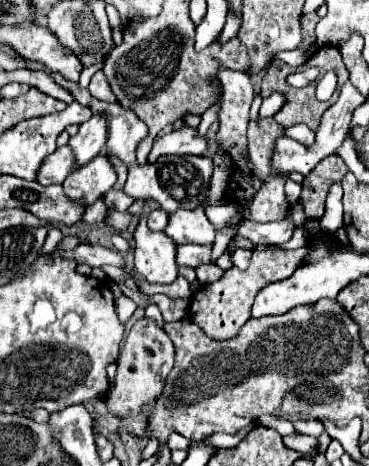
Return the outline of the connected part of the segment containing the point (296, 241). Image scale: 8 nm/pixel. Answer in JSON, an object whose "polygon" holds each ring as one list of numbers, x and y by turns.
{"polygon":[[296,227,291,239,284,243,283,245,279,245,276,247,282,248,282,249,290,249,294,250,303,246,306,246,308,243,308,235,304,228]]}

